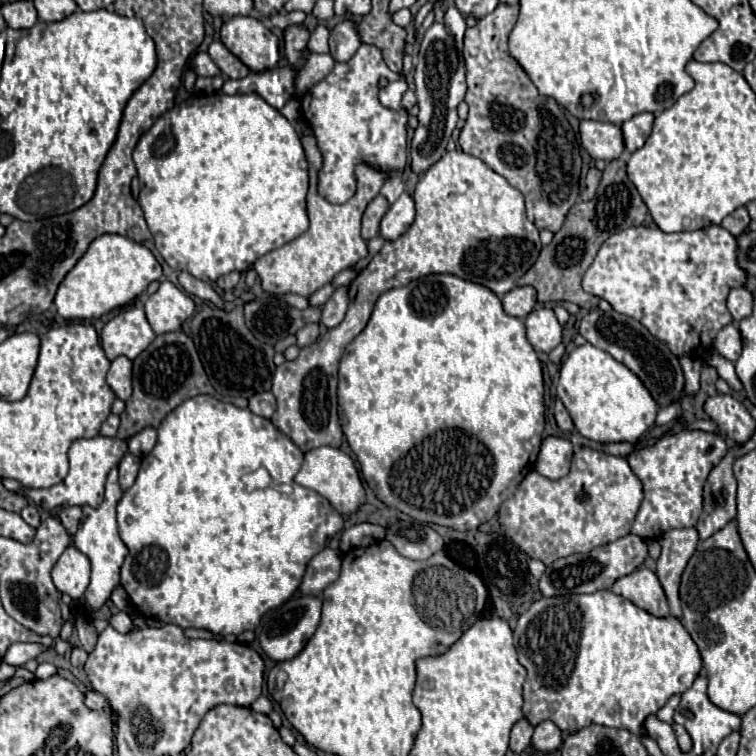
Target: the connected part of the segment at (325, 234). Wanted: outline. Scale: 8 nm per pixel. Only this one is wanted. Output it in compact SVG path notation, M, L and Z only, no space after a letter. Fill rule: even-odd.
M301 122L299 126L303 150L307 154L309 163L309 188L307 192L307 216L309 216L309 228L297 236L295 240L287 242L285 246L271 250L269 254L261 256L253 266L261 278L261 286L269 294L299 294L309 296L317 288L329 284L341 270L355 266L361 258L367 256L367 242L361 238L361 216L365 212L365 206L379 194L381 186L387 182L389 172L379 170L371 164L359 164L355 168L357 176L357 192L355 196L345 204L331 204L325 202L317 194L318 172L323 165L323 157L317 154L317 144L313 130L309 124Z

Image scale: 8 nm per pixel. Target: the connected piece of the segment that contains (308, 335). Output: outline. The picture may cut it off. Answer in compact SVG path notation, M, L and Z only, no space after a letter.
M305 324L299 332L297 332L297 346L309 346L315 342L315 338L319 336L319 324Z

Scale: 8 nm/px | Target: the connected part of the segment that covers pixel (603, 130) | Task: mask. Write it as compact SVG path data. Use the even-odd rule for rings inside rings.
M581 120L579 136L581 136L583 148L595 160L601 158L601 160L609 162L609 160L619 158L625 150L621 128L615 124L609 124L609 122Z

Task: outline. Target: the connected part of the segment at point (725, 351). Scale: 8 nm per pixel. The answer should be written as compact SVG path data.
M729 324L729 326L725 326L717 332L715 348L723 358L727 358L731 362L735 362L739 358L739 354L741 354L741 334L739 334L735 324Z

